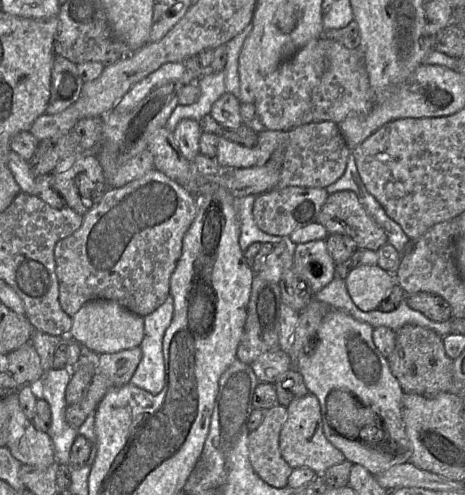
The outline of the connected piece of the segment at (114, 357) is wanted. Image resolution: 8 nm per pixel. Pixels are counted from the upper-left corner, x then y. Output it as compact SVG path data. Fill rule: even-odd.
M140 346L116 353L104 353L97 357L97 368L109 380L112 387L130 383L142 359Z

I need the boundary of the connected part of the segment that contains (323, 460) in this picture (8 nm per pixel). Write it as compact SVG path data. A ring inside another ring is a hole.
M314 394L296 398L286 408L287 417L280 431L279 449L291 468L307 467L316 474L323 474L331 466L345 460L343 453L327 440L323 432L320 403Z

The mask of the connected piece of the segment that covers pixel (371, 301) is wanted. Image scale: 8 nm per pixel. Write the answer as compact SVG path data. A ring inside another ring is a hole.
M359 265L345 278L345 284L354 303L363 311L372 311L379 308L383 300L389 297L394 286L398 285L395 274L389 273L376 265Z

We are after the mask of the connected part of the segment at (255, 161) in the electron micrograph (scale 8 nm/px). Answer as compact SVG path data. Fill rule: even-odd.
M332 121L299 125L288 131L267 130L257 126L257 133L257 142L252 147L219 137L215 161L221 168L238 169L263 166L271 157L270 160L279 164L280 170L275 189L288 186L326 188L344 174L351 154L338 124Z

